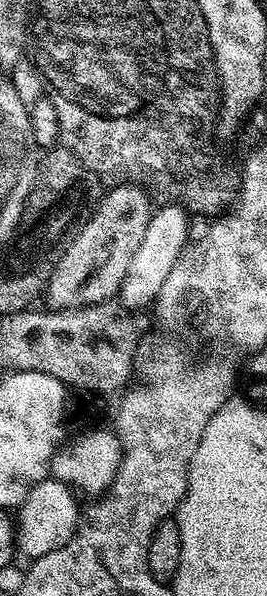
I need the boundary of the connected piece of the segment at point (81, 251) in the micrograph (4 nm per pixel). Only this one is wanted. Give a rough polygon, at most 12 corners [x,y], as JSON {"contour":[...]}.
{"contour":[[111,187],[54,264],[54,310],[113,301],[152,215]]}

